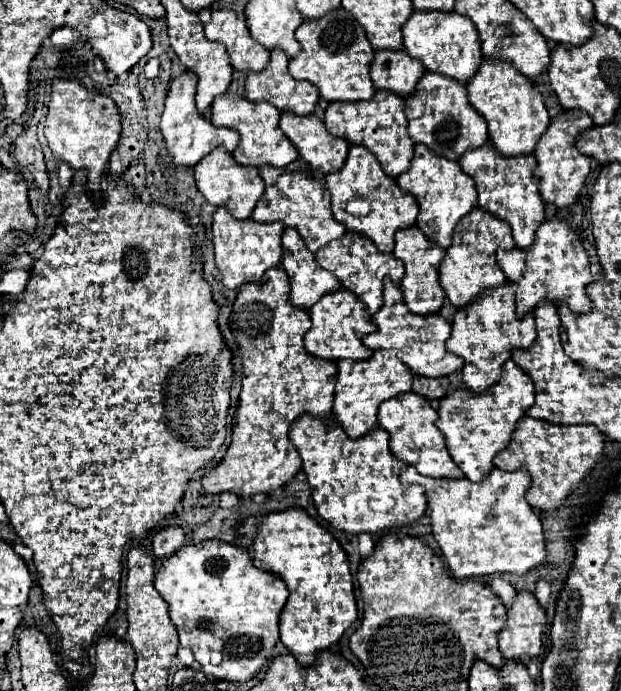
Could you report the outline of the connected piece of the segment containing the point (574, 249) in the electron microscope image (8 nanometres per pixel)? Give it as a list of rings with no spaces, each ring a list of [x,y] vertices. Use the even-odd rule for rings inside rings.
[[[551,217],[541,223],[537,229],[537,237],[529,249],[499,249],[499,265],[507,275],[509,285],[515,285],[515,313],[521,319],[527,311],[534,311],[541,299],[555,299],[557,293],[563,293],[563,301],[567,301],[573,313],[588,313],[593,305],[587,295],[587,285],[591,281],[589,273],[589,257],[583,247],[581,235],[573,231],[563,219]]]

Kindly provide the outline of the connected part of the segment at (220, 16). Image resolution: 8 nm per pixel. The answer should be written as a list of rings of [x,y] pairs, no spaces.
[[[231,9],[213,11],[205,35],[227,47],[231,65],[237,71],[261,71],[269,61],[269,51],[251,37],[245,21]]]

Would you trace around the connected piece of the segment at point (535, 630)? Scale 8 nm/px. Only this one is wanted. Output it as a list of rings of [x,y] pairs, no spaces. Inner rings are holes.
[[[519,591],[511,609],[507,611],[507,623],[499,633],[499,649],[503,657],[523,661],[527,655],[545,653],[545,633],[545,609],[539,605],[533,593]]]

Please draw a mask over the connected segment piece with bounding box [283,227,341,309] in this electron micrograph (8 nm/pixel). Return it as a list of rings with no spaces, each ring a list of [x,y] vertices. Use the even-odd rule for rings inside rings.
[[[293,227],[283,233],[283,267],[291,283],[291,303],[297,307],[311,309],[325,293],[341,289],[339,279],[315,261],[315,255]]]

